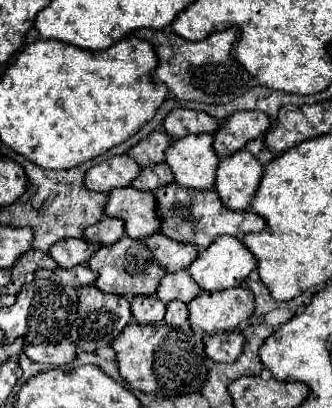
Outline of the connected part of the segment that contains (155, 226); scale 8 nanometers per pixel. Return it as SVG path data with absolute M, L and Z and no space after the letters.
M134 187L114 189L106 203L108 217L126 221L126 235L144 239L160 231L160 215L156 215L156 199L152 191L138 191Z

